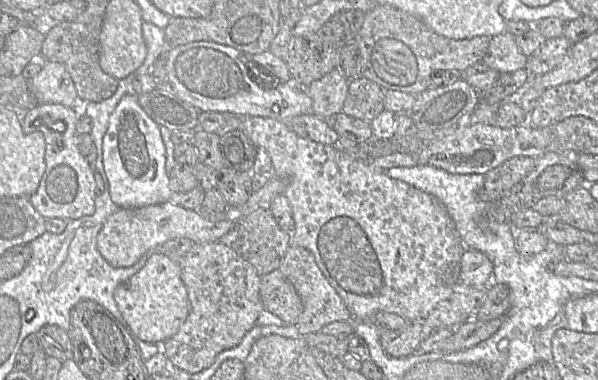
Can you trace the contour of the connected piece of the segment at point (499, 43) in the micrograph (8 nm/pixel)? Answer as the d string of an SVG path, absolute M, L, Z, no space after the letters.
M505 31L491 37L482 62L503 74L525 68L527 57L518 48L514 35Z

